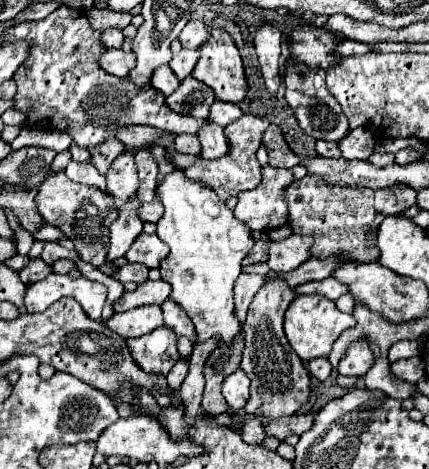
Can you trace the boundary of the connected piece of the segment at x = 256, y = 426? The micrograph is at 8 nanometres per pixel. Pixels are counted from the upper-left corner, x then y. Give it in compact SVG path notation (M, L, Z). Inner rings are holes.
M255 416L245 418L241 436L243 436L243 440L247 444L261 444L263 438L265 438L265 426L263 426L263 422L259 418L255 418Z

